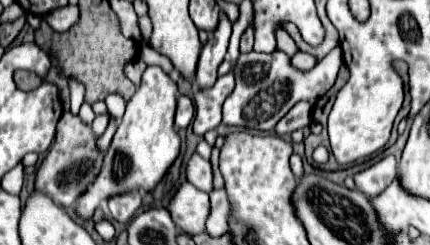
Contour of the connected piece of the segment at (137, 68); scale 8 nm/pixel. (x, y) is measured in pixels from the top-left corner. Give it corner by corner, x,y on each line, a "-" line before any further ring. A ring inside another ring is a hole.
138,56
138,60
134,60
134,64
126,64
126,78
132,80
132,82
138,86
140,80
142,80
144,70
146,70
146,64
144,64
144,60

